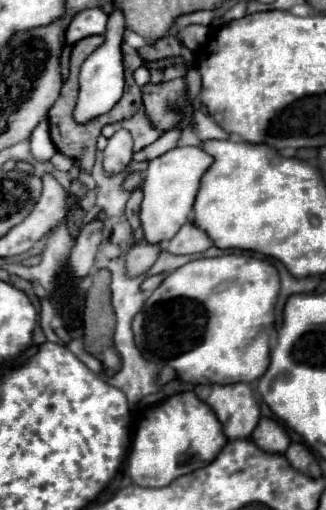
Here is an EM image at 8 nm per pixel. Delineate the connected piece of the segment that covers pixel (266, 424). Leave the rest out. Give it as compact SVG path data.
M268 418L260 420L260 424L252 432L252 442L260 446L260 450L264 450L266 454L284 454L290 446L286 430L276 420Z

